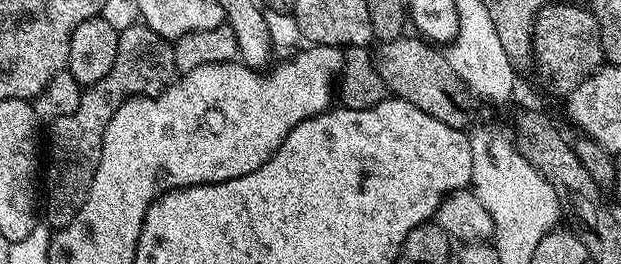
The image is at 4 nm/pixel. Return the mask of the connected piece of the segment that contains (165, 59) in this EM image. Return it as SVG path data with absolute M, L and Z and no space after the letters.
M143 22L134 24L130 29L120 32L118 37L118 57L114 57L114 69L102 77L93 87L83 88L80 92L80 104L74 113L66 117L58 117L48 128L48 176L43 176L42 187L48 190L48 200L43 200L42 211L48 214L47 226L52 229L68 227L70 221L82 209L86 197L90 193L90 185L94 181L94 173L98 173L98 161L102 157L102 137L106 125L110 125L110 117L114 117L117 107L128 99L134 99L138 95L159 95L169 83L177 78L178 72L173 44L163 39L154 29L145 27Z

